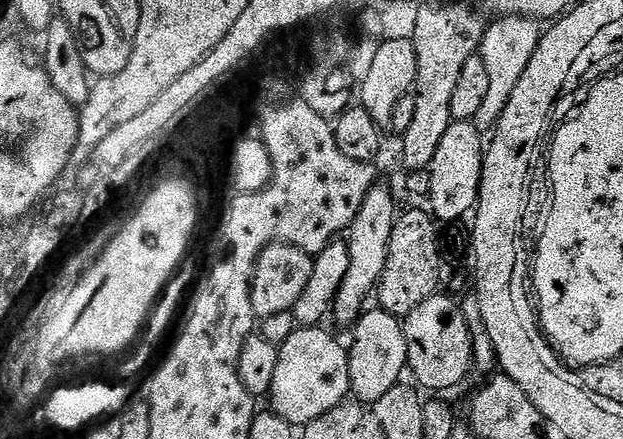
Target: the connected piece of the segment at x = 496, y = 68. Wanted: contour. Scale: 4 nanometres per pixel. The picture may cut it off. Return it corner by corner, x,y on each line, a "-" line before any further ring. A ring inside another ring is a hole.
522,16
496,18
485,27
478,55
486,66
486,78
489,79
489,86
486,90
486,100
479,107
474,121
476,129
481,134
495,129
497,122
500,121
500,115
510,94
514,94
514,86
518,86
518,78
522,78
530,58
534,56
534,50
540,44
541,35
541,25
531,18

